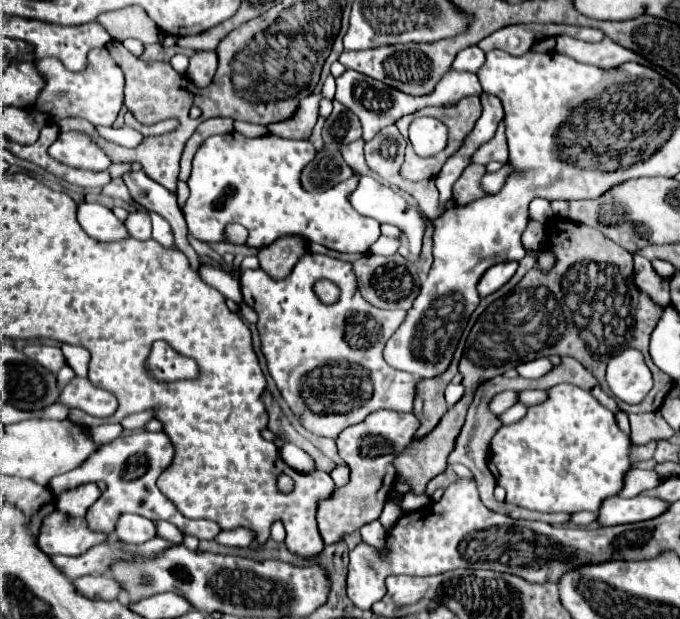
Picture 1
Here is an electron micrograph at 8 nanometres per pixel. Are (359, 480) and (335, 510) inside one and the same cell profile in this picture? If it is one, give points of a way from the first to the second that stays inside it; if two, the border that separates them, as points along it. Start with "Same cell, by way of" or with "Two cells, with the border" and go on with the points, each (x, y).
Same cell, by way of (344, 495)

